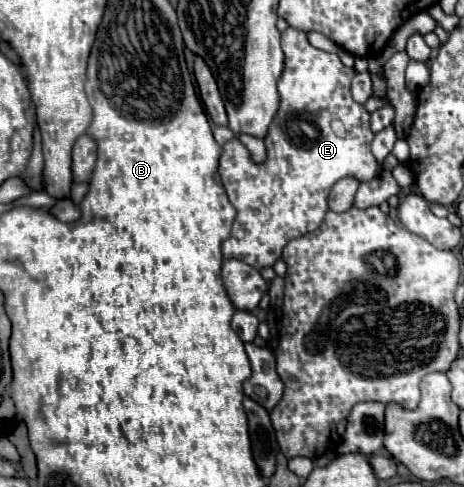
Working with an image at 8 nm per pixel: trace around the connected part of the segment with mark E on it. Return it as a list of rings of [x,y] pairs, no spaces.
[[[287,27],[281,33],[281,47],[285,53],[285,67],[277,83],[281,105],[265,137],[267,161],[261,165],[253,163],[247,147],[237,137],[223,145],[223,153],[219,159],[219,175],[223,187],[229,195],[229,201],[237,209],[231,235],[223,241],[223,257],[241,259],[259,271],[275,265],[287,241],[315,231],[321,225],[325,217],[325,201],[333,183],[343,177],[355,177],[363,183],[371,181],[379,173],[379,163],[371,153],[373,131],[369,129],[369,113],[363,105],[353,101],[349,91],[355,69],[345,67],[337,55],[315,49],[307,41],[307,33],[293,27]]]

